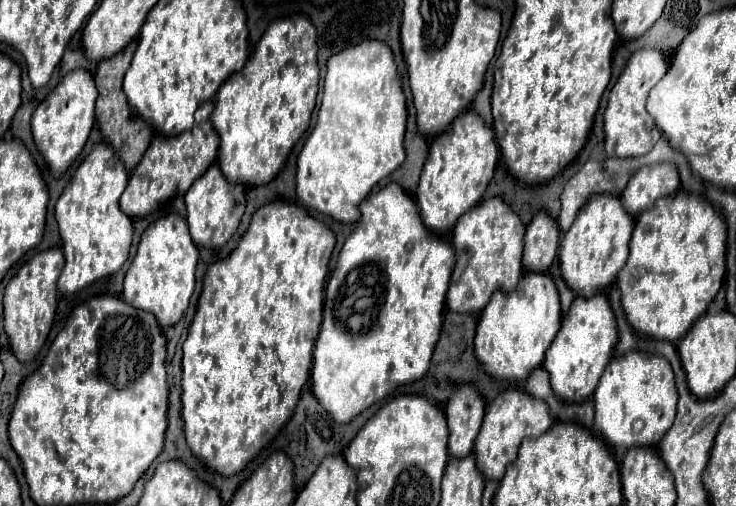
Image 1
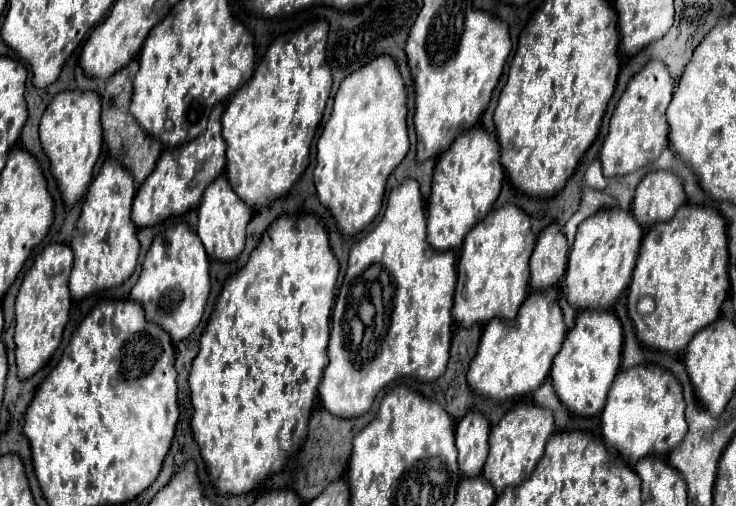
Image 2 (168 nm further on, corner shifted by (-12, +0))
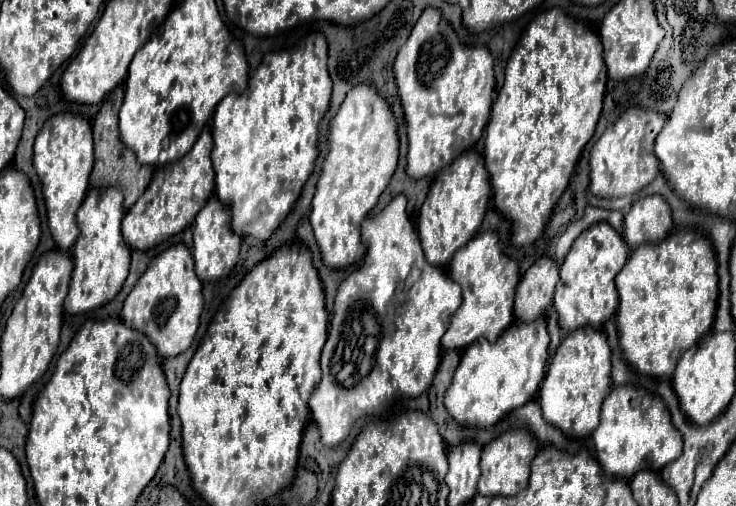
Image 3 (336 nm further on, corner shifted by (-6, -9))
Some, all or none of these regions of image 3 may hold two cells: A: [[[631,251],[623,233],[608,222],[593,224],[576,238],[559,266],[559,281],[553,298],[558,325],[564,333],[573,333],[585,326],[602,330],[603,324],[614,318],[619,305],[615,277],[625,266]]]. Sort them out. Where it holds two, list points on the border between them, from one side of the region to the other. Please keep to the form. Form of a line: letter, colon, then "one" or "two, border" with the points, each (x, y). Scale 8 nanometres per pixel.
A: one

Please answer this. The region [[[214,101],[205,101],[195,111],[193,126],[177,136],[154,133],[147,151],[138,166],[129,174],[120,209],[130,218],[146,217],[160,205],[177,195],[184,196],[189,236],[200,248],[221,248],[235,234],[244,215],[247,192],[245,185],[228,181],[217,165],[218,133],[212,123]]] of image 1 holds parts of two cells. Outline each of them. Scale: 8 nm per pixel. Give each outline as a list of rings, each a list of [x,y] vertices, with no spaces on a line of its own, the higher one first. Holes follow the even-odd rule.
[[[205,101],[195,111],[193,126],[177,136],[162,136],[154,133],[147,151],[144,152],[138,166],[129,174],[124,193],[120,196],[120,209],[130,218],[146,217],[160,205],[166,204],[177,195],[185,196],[192,182],[208,170],[208,166],[217,162],[219,147],[218,133],[212,123],[214,101]]]
[[[214,162],[201,174],[184,196],[187,216],[185,222],[189,227],[189,236],[200,248],[221,248],[235,234],[244,215],[247,192],[245,185],[228,181],[222,170]]]

